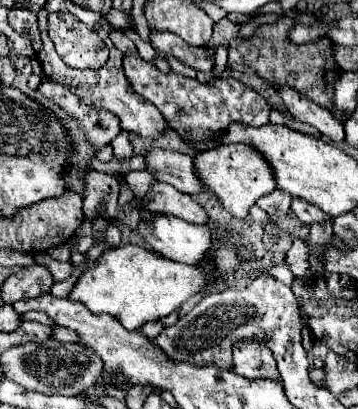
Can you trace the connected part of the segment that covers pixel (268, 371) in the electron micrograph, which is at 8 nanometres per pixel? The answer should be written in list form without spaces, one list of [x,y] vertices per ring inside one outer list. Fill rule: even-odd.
[[[237,342],[233,346],[233,362],[235,372],[247,380],[275,380],[281,382],[279,370],[275,366],[275,358],[271,350],[259,342]]]

